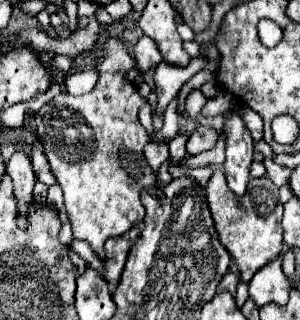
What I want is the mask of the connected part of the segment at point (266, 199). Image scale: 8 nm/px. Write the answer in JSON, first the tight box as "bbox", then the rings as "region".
{"bbox":[206,168,282,282],"region":[[[214,168],[214,174],[206,186],[206,202],[212,212],[214,228],[218,232],[220,244],[230,252],[232,260],[238,266],[240,280],[248,282],[252,276],[280,256],[282,250],[282,202],[278,198],[278,186],[274,186],[268,178],[250,180],[250,192],[244,198],[234,196],[226,184],[226,176],[222,168]]]}

